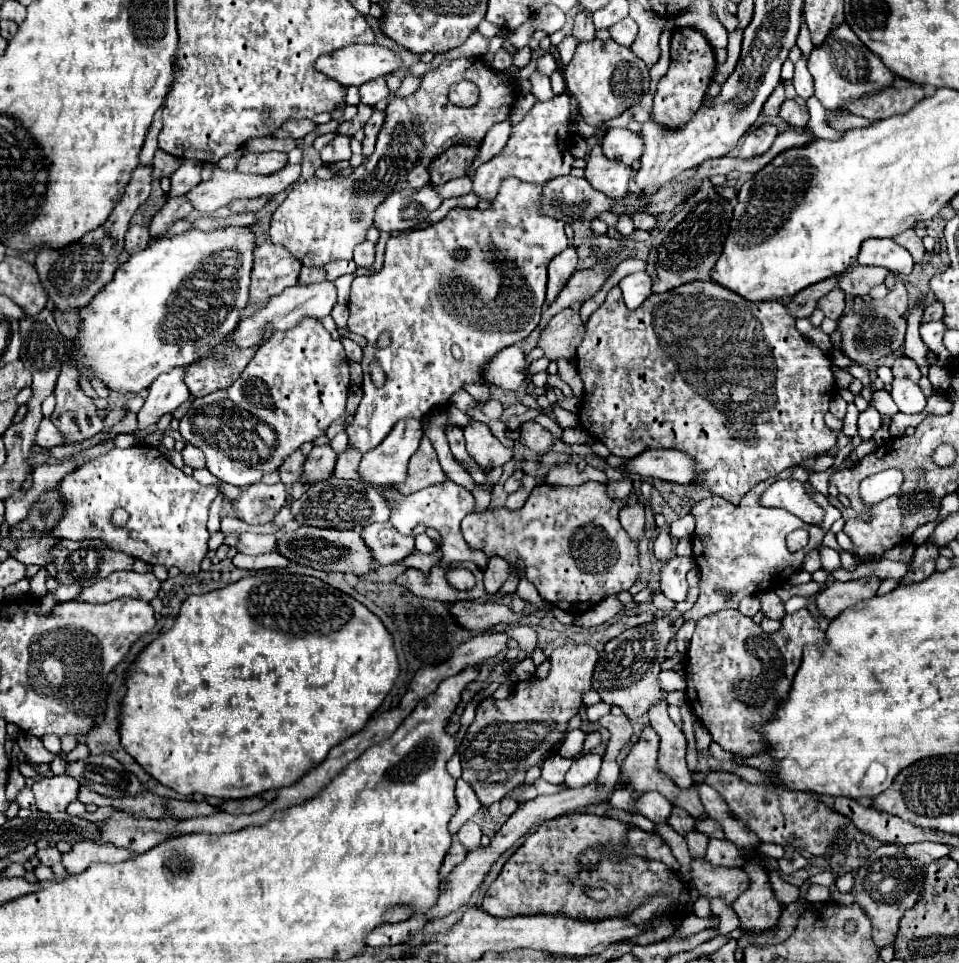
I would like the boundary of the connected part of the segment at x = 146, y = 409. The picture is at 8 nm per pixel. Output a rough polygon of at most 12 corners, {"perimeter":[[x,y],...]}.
{"perimeter":[[187,367],[159,375],[137,413],[141,431],[189,399]]}

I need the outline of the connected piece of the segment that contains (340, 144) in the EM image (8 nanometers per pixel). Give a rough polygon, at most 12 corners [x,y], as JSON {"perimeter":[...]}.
{"perimeter":[[337,135],[323,151],[323,163],[349,161],[347,135]]}

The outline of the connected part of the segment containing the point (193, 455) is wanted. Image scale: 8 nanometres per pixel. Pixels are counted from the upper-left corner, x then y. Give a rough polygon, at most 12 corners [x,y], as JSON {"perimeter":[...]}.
{"perimeter":[[185,445],[183,461],[193,469],[205,467],[205,457],[193,445]]}

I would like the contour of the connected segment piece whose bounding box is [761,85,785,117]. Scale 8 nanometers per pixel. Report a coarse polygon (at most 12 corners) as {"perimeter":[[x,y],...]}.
{"perimeter":[[783,85],[771,93],[761,113],[767,117],[777,117],[785,91]]}

